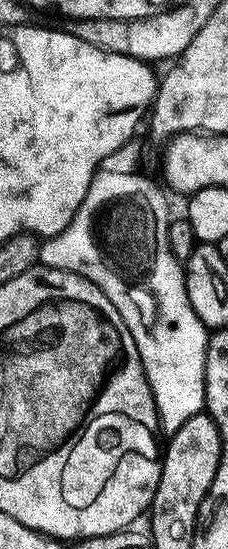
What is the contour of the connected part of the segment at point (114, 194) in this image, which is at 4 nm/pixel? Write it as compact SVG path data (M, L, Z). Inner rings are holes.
M137 171L127 175L96 173L69 227L39 245L39 261L73 271L105 291L137 343L159 413L159 428L170 435L185 419L204 412L209 330L189 303L184 266L169 251L168 194L140 175Z

